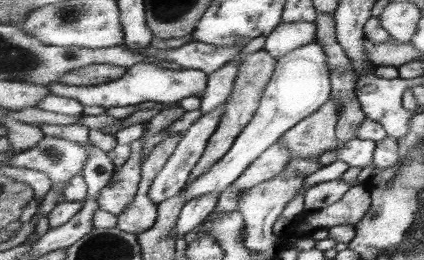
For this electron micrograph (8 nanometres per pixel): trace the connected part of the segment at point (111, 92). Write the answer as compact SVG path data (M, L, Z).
M137 63L128 68L127 73L110 83L103 83L97 86L73 86L59 83L53 83L48 88L50 94L56 94L62 97L71 97L71 99L80 100L84 106L109 107L134 106L136 108L150 105L152 103L175 105L181 99L197 96L203 97L208 85L208 74L199 69L166 69L159 67L154 63Z

